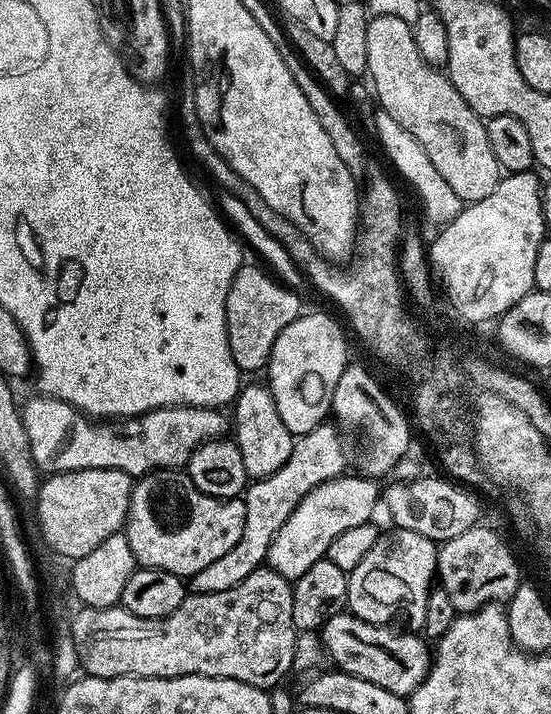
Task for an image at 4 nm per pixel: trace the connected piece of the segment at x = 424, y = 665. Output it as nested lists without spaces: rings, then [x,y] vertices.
[[[343,612],[328,619],[320,629],[320,643],[339,671],[366,678],[366,682],[374,682],[374,686],[382,686],[382,690],[407,698],[426,678],[433,653],[421,635],[395,628],[366,623],[352,613]]]

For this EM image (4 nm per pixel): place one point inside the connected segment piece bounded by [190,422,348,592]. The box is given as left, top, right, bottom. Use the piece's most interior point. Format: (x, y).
(318, 456)

